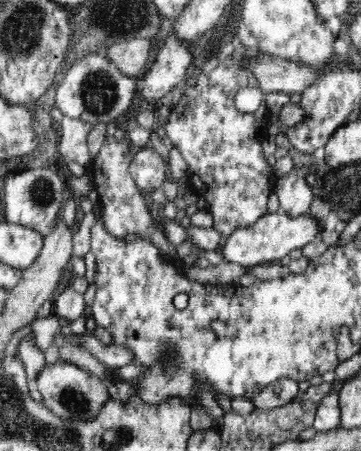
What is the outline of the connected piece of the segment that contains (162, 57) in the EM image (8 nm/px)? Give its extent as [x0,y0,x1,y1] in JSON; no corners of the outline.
[142,35,193,103]

